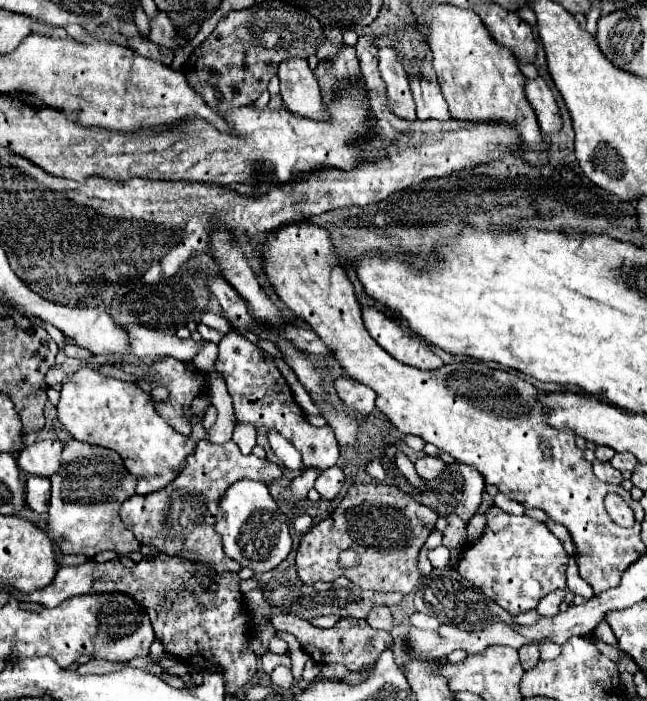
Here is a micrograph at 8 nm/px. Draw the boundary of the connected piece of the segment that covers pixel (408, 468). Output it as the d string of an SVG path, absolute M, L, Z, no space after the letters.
M399 448L399 452L395 454L393 462L395 462L395 466L401 470L401 474L409 480L409 484L411 484L415 490L423 490L423 488L425 488L423 480L419 478L419 474L417 474L417 472L415 472L415 468L413 468L413 462L403 454L403 450L401 450L401 448Z

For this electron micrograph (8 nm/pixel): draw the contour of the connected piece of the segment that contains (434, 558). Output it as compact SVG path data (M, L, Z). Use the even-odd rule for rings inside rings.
M443 544L429 552L429 560L433 568L439 568L439 570L445 570L449 566L449 558L451 558L451 548L445 548Z

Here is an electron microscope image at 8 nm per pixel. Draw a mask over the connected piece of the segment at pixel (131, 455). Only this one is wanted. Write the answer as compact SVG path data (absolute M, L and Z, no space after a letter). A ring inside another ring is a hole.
M89 366L77 370L63 384L57 416L75 440L115 450L123 458L127 470L139 478L137 494L151 494L171 484L181 472L185 456L195 452L197 446L193 436L183 436L165 422L155 410L151 396L137 384L101 376Z

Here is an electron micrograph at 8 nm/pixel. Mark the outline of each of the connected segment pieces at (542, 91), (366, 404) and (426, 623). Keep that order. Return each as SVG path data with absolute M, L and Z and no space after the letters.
M541 76L531 78L525 82L525 96L529 100L529 104L533 106L537 120L539 120L539 128L543 134L553 134L561 128L561 116L559 116L559 108L555 104L553 92L549 90L549 86L545 84L545 80Z
M337 378L335 390L349 410L369 414L375 408L375 392L353 378Z
M421 612L411 614L409 622L411 622L415 628L419 628L419 630L437 630L437 628L441 626L441 622L439 622L437 618L427 616L427 614L421 614Z

